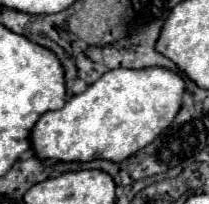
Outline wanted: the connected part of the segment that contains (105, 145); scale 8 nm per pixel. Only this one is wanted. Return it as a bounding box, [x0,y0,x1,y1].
[29,67,185,163]

